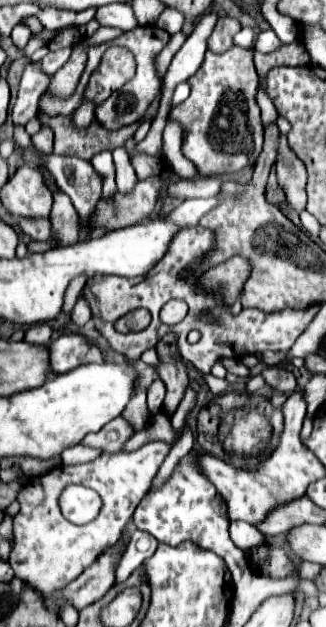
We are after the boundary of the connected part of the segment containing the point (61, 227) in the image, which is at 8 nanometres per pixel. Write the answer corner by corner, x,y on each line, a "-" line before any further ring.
52,191
53,205
50,212
49,220
51,222
54,241
44,241
44,243
30,243
28,249
30,253
36,251
48,251
55,247
66,247
74,245
79,238
79,215
77,214
70,197
62,191

